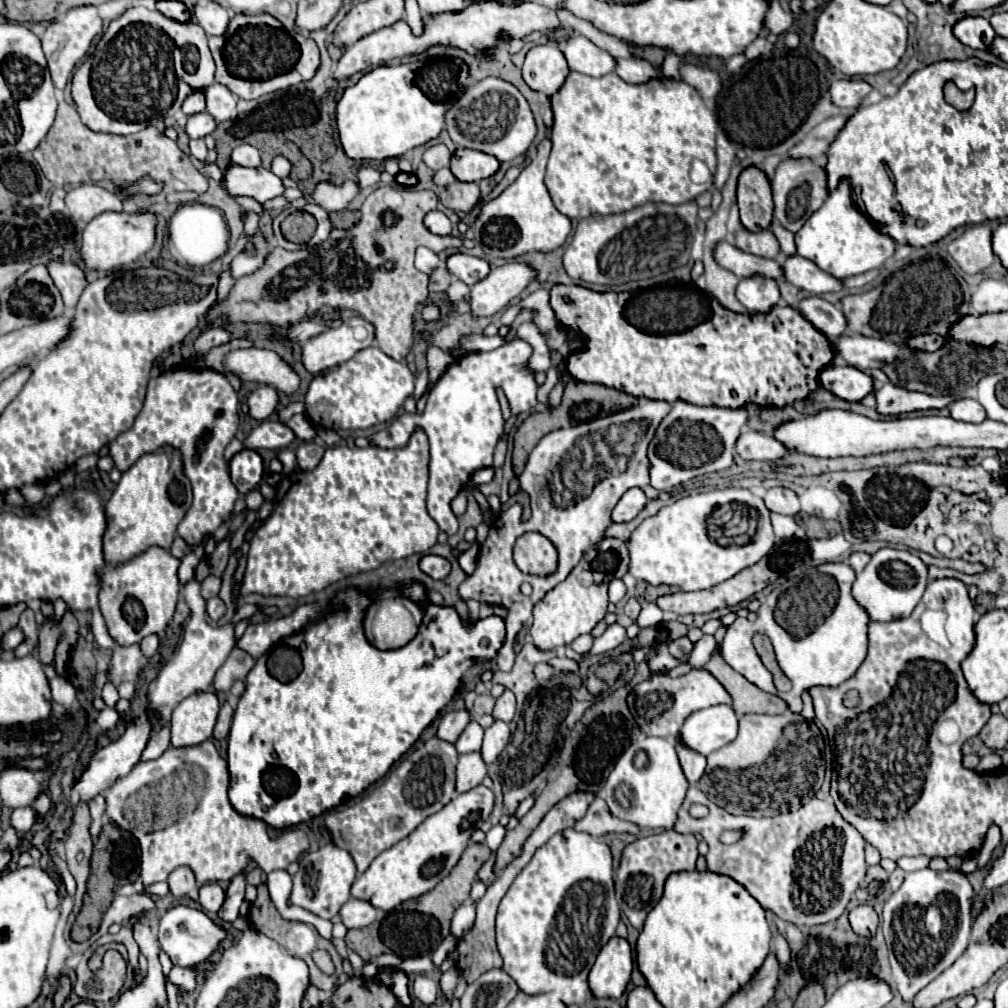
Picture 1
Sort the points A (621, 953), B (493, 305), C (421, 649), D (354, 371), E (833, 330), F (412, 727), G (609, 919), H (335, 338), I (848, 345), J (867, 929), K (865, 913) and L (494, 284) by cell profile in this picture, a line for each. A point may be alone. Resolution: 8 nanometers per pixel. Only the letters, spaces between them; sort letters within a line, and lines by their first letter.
A
B L
C F
D
E
G
H
I
J K

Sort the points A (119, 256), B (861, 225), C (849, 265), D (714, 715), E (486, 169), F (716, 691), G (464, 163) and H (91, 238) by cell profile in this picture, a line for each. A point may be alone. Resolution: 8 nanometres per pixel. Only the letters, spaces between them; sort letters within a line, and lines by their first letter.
A H
B C
D
E G
F

